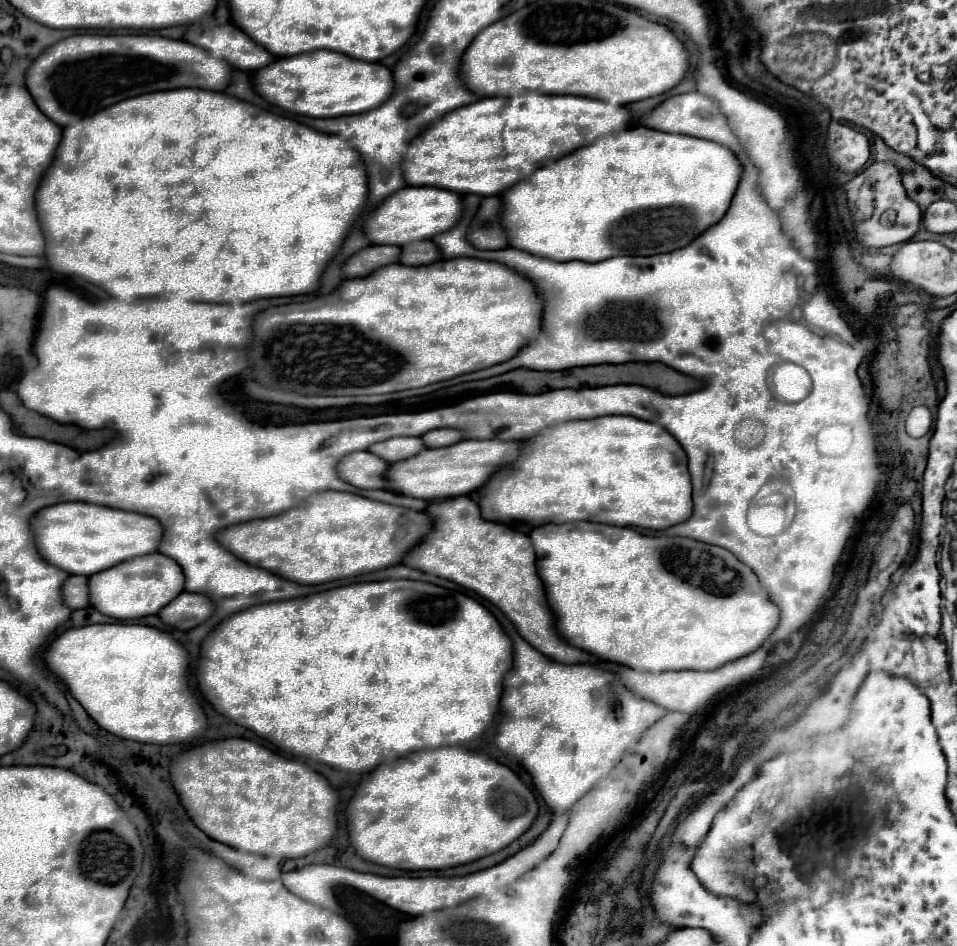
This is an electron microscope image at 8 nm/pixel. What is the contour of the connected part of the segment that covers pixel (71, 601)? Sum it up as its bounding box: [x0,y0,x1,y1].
[62,575,90,609]

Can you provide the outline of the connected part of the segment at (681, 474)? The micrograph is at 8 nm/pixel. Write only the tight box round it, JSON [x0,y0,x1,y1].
[480,415,692,531]

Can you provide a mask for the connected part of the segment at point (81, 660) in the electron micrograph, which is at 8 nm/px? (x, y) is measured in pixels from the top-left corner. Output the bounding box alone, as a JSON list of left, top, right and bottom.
[46,623,208,745]

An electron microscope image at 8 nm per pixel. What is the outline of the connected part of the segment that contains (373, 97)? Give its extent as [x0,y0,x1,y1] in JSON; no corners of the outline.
[254,51,394,117]

